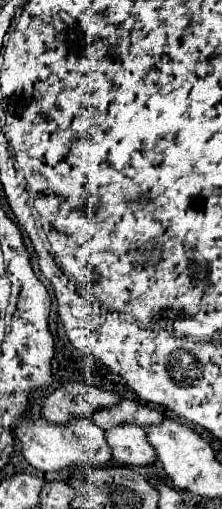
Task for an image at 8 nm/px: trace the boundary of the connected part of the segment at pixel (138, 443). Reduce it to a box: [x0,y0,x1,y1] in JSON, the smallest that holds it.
[105,424,155,466]

